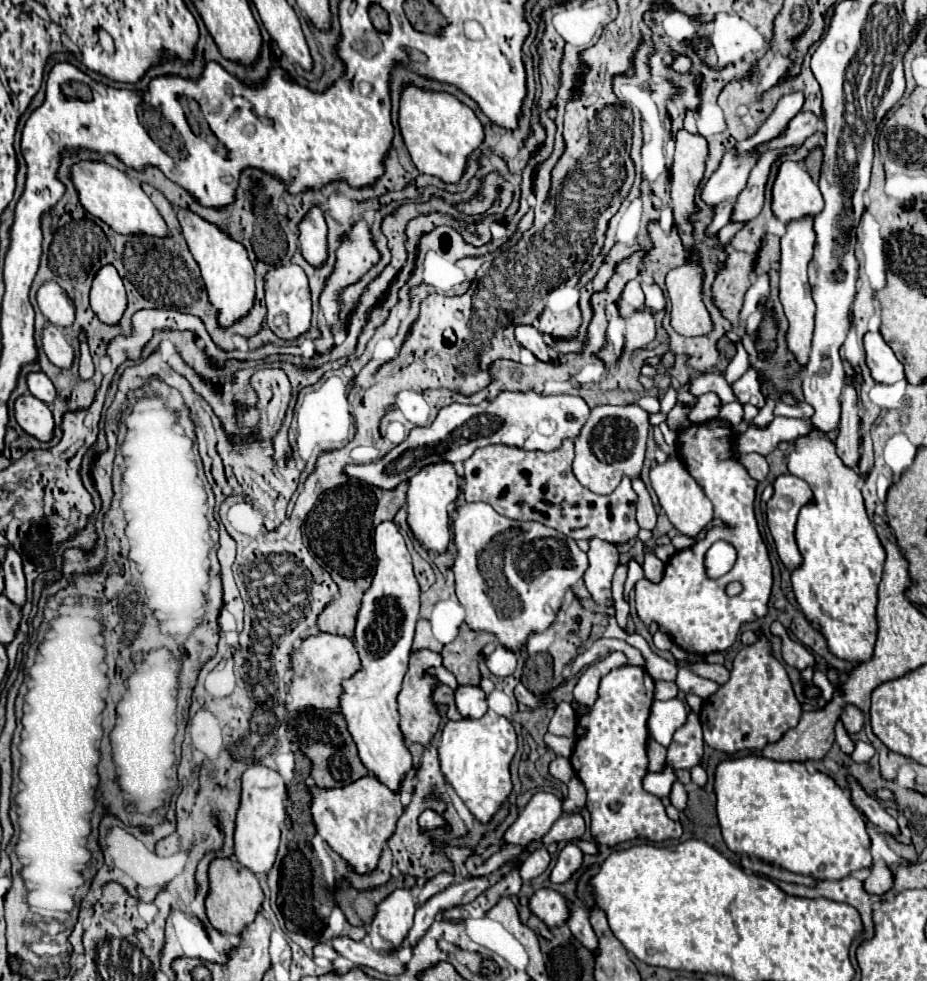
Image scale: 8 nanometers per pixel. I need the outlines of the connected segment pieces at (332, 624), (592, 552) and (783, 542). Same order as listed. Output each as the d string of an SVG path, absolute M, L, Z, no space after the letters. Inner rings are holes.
M331 574L339 584L341 594L321 612L319 630L335 636L355 636L357 612L361 608L361 598L371 586L373 578L341 578L341 574Z
M595 538L589 542L589 570L585 572L585 586L591 592L593 600L601 606L613 606L613 596L611 596L611 580L615 574L615 568L619 566L619 550L609 544L601 542Z
M783 474L775 480L775 494L767 502L767 520L777 552L789 572L797 570L803 562L795 542L795 524L799 510L807 504L813 504L813 492L801 478Z

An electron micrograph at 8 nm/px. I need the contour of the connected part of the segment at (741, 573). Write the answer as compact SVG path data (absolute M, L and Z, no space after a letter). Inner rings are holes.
M721 418L691 424L679 432L677 454L681 462L685 464L693 480L701 486L705 496L713 502L715 518L731 526L709 528L705 538L699 540L695 546L675 552L665 564L663 580L657 586L645 582L645 578L635 584L635 604L639 618L645 624L657 622L660 631L671 636L683 650L695 654L727 650L735 642L743 624L755 622L757 618L763 618L767 614L767 602L773 586L769 552L755 518L757 480L747 474L733 448L733 428ZM717 540L725 540L737 550L737 562L725 576L713 580L705 572L705 552ZM729 582L741 582L743 590L737 596L727 596L725 588Z

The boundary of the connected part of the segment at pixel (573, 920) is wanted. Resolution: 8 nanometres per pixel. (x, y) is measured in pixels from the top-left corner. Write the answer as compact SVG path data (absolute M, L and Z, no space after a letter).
M571 904L571 910L573 910L573 914L571 914L567 926L571 928L573 936L595 956L595 954L599 952L599 940L597 940L593 928L591 928L591 924L589 924L589 914L587 914L587 910L581 908L581 906L577 906L577 904Z

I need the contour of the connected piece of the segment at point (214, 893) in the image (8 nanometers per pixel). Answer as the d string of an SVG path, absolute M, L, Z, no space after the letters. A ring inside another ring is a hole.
M217 858L209 866L209 880L211 880L211 892L207 896L207 916L211 924L225 934L241 936L241 932L255 920L255 916L261 912L261 904L265 900L265 894L259 886L259 880L255 874L249 874L243 866L239 866L231 858Z

